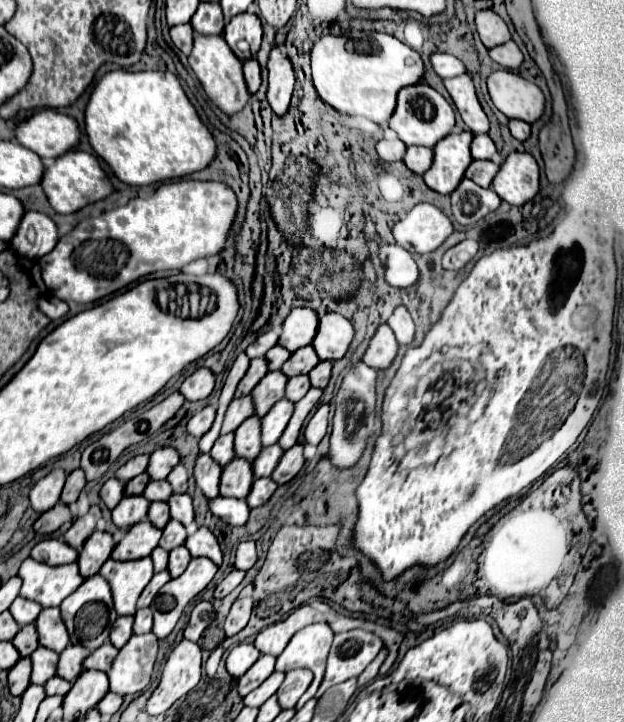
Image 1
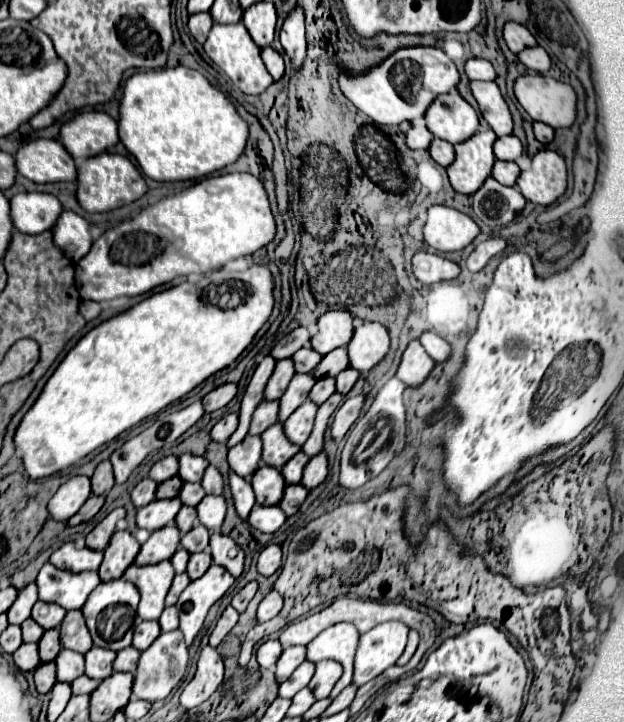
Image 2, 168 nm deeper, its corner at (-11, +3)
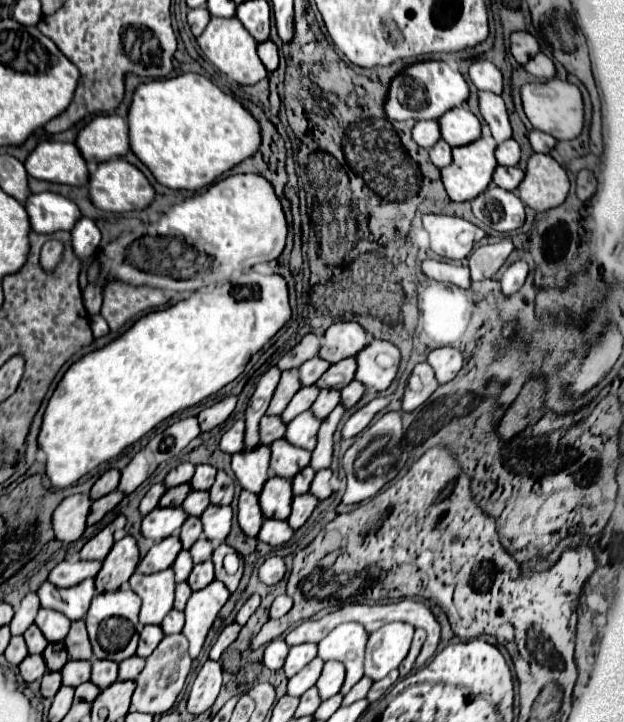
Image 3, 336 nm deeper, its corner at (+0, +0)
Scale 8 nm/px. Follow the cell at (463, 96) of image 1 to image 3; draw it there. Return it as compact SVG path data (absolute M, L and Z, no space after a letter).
M479 91L479 111L485 119L485 123L491 127L493 139L497 143L503 143L511 137L511 125L509 115L505 109L505 103L499 95L493 95L489 91Z

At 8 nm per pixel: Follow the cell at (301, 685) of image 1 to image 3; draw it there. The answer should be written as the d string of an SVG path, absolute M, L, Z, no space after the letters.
M325 661L323 671L315 683L319 697L329 699L329 697L337 695L343 685L343 679L345 679L345 667L339 661Z

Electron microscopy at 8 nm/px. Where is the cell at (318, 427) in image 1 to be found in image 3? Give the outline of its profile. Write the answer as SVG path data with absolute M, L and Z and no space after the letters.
M375 397L375 399L371 399L367 405L359 407L359 409L343 423L343 427L341 427L341 437L343 437L343 439L349 439L349 437L359 435L359 433L371 423L373 415L375 415L377 411L381 411L387 403L389 403L389 399L385 399L385 397Z

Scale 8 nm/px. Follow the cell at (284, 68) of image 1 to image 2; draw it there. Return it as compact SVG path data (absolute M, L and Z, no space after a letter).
M296 6L284 20L280 30L280 42L290 56L294 68L300 68L306 56L306 36L304 36L304 10Z

